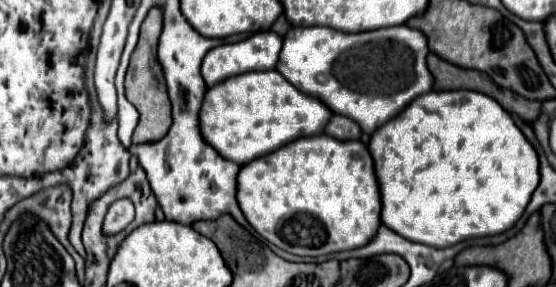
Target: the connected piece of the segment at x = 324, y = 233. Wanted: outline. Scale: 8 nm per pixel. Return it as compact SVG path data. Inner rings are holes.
M325 133L295 139L275 153L243 165L237 177L237 201L249 225L263 239L301 257L321 257L363 247L373 239L381 225L379 183L367 147L361 141L339 141Z

